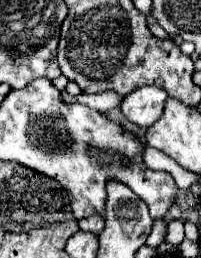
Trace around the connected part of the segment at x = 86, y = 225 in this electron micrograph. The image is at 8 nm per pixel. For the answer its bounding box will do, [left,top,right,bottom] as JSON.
[78,213,104,235]

